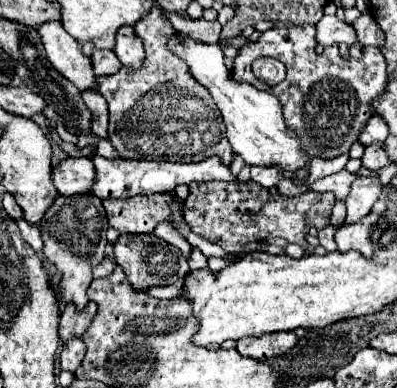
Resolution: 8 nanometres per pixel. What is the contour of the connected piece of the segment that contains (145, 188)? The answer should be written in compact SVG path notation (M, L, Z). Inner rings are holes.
M95 155L91 159L97 169L95 185L91 189L93 195L99 195L101 199L107 197L133 197L139 193L169 193L177 185L185 183L201 183L201 181L237 181L237 175L231 173L229 165L225 165L219 157L207 157L199 163L157 163L157 161L125 161L125 159L105 159L101 155Z

